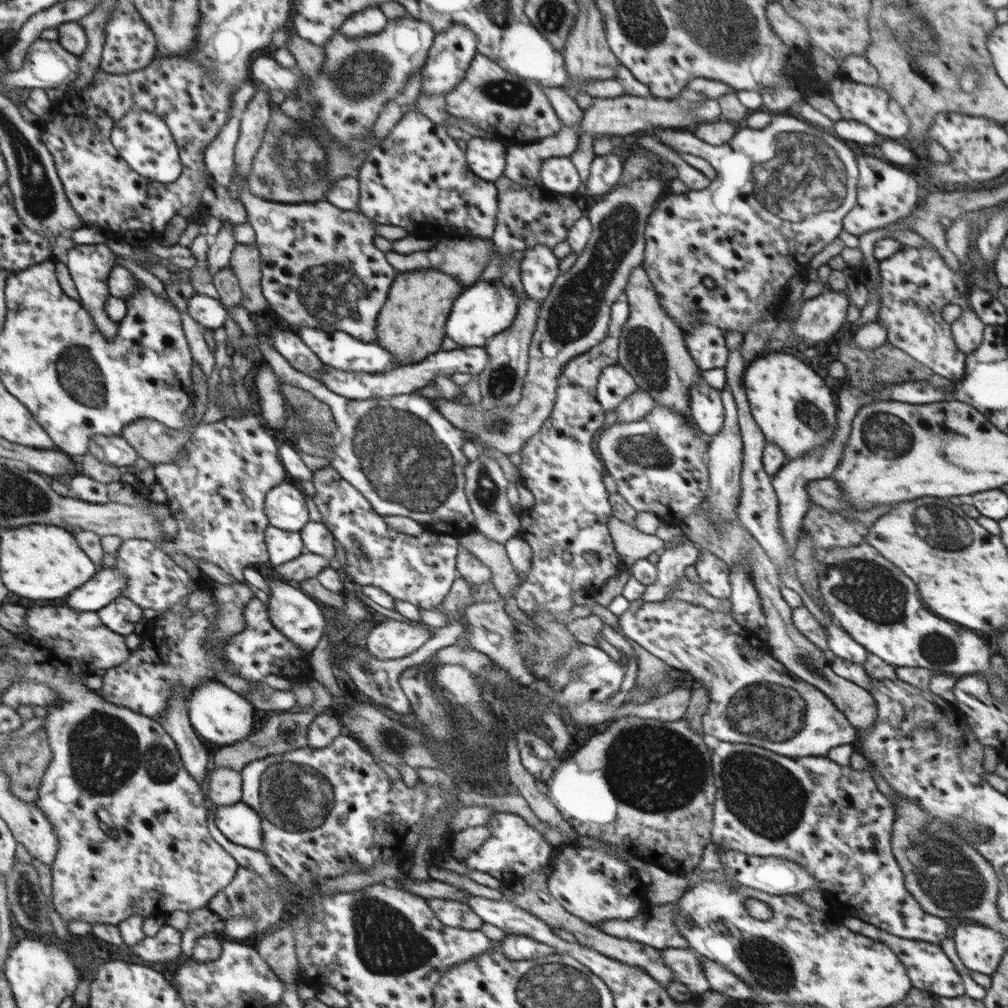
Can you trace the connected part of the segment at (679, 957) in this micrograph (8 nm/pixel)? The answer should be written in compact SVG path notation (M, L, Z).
M666 948L659 950L665 960L664 964L670 968L675 979L683 983L695 996L701 996L711 990L708 980L702 972L700 954L690 948Z

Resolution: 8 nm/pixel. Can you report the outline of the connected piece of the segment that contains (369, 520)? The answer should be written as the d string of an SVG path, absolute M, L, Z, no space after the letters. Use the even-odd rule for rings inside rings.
M331 466L314 471L312 481L316 490L312 502L318 507L324 525L346 551L348 568L343 573L347 580L363 588L381 588L394 600L415 604L421 610L436 610L458 576L459 539L428 531L419 536L408 536L390 530L368 500Z

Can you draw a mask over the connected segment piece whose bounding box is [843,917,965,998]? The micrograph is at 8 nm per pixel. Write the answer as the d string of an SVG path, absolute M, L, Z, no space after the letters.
M846 917L843 920L843 924L852 932L858 932L858 934L863 934L867 937L872 935L877 941L890 947L898 955L901 963L904 964L913 988L944 998L957 998L965 995L962 976L956 971L954 964L948 959L948 956L943 952L939 944L894 936L885 930L869 925L868 921L860 920L860 917Z

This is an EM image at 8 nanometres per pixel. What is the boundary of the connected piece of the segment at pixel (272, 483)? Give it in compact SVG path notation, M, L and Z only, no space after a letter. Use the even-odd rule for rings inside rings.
M254 415L240 418L224 417L214 423L200 423L184 446L189 452L181 462L155 465L158 483L168 496L167 506L178 524L178 534L166 546L157 546L169 557L178 553L193 557L196 565L212 562L238 582L246 582L244 569L250 565L269 561L265 543L265 531L269 520L264 512L267 493L289 479L279 457L279 448L274 438L266 432Z

